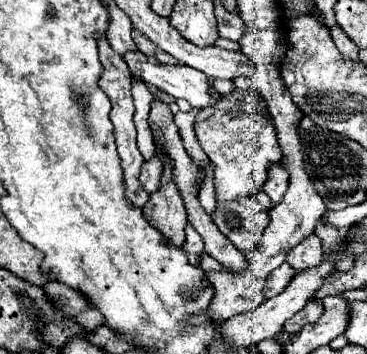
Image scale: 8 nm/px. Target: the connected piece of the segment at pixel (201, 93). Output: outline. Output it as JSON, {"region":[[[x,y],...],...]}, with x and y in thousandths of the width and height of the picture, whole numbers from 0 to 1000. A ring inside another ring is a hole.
{"region":[[[349,150],[338,161],[365,218],[381,218],[392,234],[409,234],[441,257],[452,257],[469,274],[490,274],[518,285],[523,302],[561,308],[589,302],[610,268],[589,263],[578,268],[572,223],[512,184],[441,184],[420,161],[398,161],[392,150]]]}

